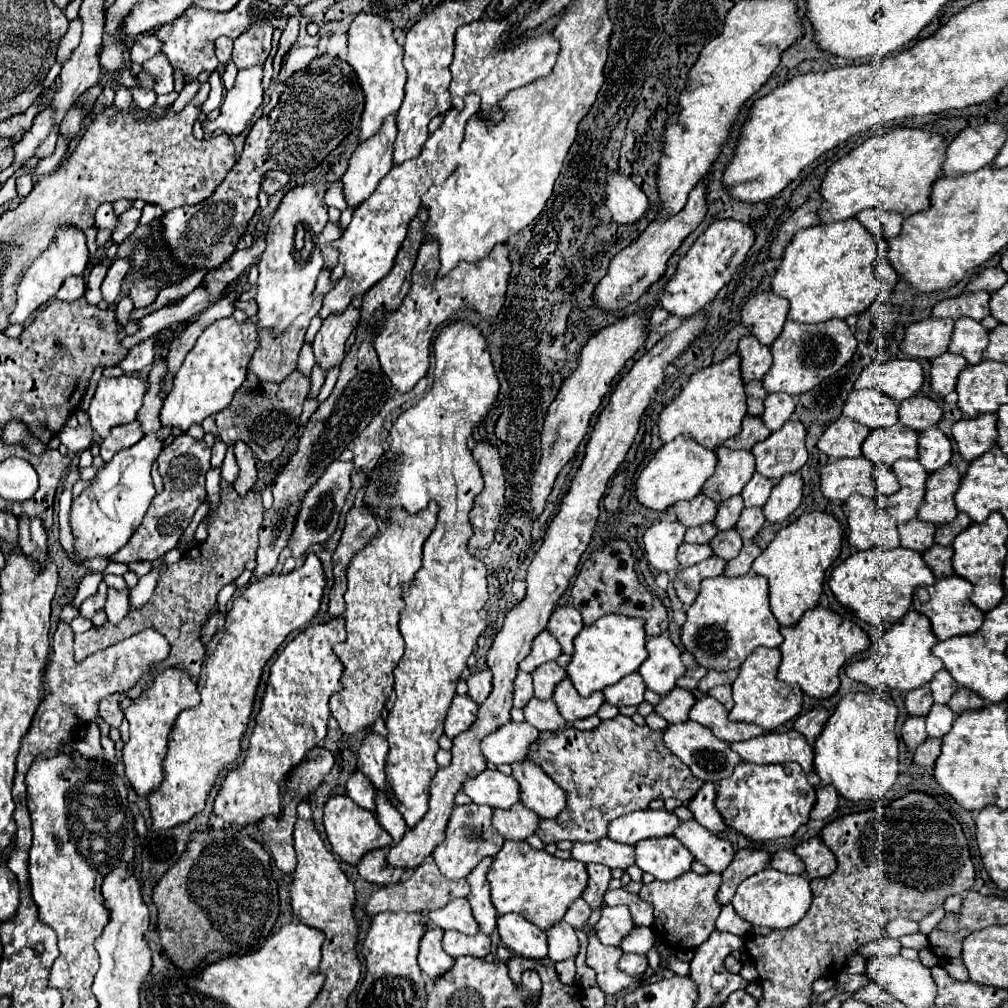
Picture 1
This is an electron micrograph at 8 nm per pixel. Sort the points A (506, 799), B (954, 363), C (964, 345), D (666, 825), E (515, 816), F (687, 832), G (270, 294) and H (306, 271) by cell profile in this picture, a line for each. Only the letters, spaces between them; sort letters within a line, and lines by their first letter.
A
B
C
D
E
F
G H

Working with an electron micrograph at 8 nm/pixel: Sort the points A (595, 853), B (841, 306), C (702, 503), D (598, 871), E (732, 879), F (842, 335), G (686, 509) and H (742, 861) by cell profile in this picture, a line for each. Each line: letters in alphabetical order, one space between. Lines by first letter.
A
B
C G
D
E H
F

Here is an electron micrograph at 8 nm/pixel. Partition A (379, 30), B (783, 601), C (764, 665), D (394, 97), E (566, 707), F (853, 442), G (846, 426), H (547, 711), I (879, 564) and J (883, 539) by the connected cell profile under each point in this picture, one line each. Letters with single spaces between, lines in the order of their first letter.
A D
B
C
E
F G
H
I
J

